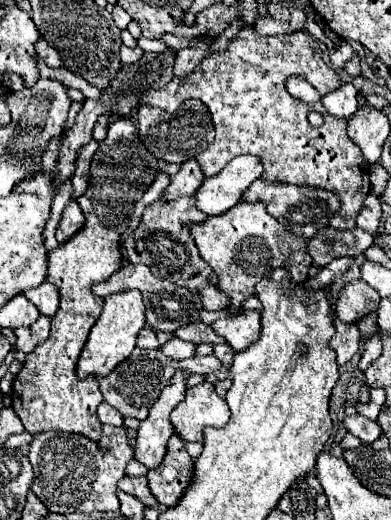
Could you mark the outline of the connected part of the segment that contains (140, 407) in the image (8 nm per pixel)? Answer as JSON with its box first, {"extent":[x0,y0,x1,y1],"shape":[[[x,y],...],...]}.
{"extent":[100,348,222,420],"shape":[[[134,348],[134,352],[120,362],[108,376],[100,378],[100,392],[104,400],[122,412],[122,416],[132,416],[138,420],[144,420],[148,416],[148,408],[156,402],[156,396],[164,386],[168,386],[168,380],[174,376],[178,368],[184,368],[188,374],[212,374],[220,369],[222,364],[216,356],[194,356],[188,360],[168,360],[160,350],[144,350]]]}

